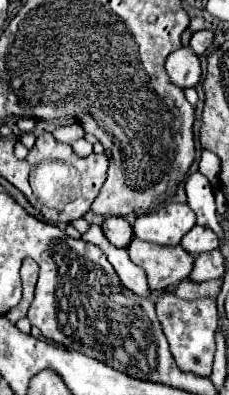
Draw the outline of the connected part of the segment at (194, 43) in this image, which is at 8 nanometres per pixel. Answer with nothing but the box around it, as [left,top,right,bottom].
[189,30,213,56]

